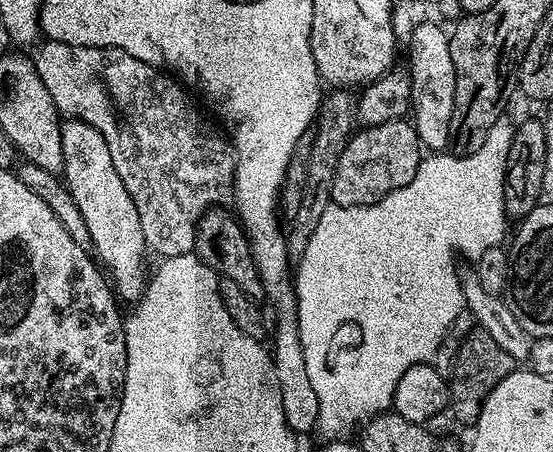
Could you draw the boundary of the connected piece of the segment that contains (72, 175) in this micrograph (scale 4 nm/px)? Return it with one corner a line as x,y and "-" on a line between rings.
80,120
62,121
61,143
65,165
63,181
75,204
79,204
79,212
83,212
92,253
103,267
114,295
122,303
135,304
145,293
147,285
147,247
139,224
139,212
135,212
135,200
131,200
131,196
127,196
127,188
121,186
111,152
94,126

